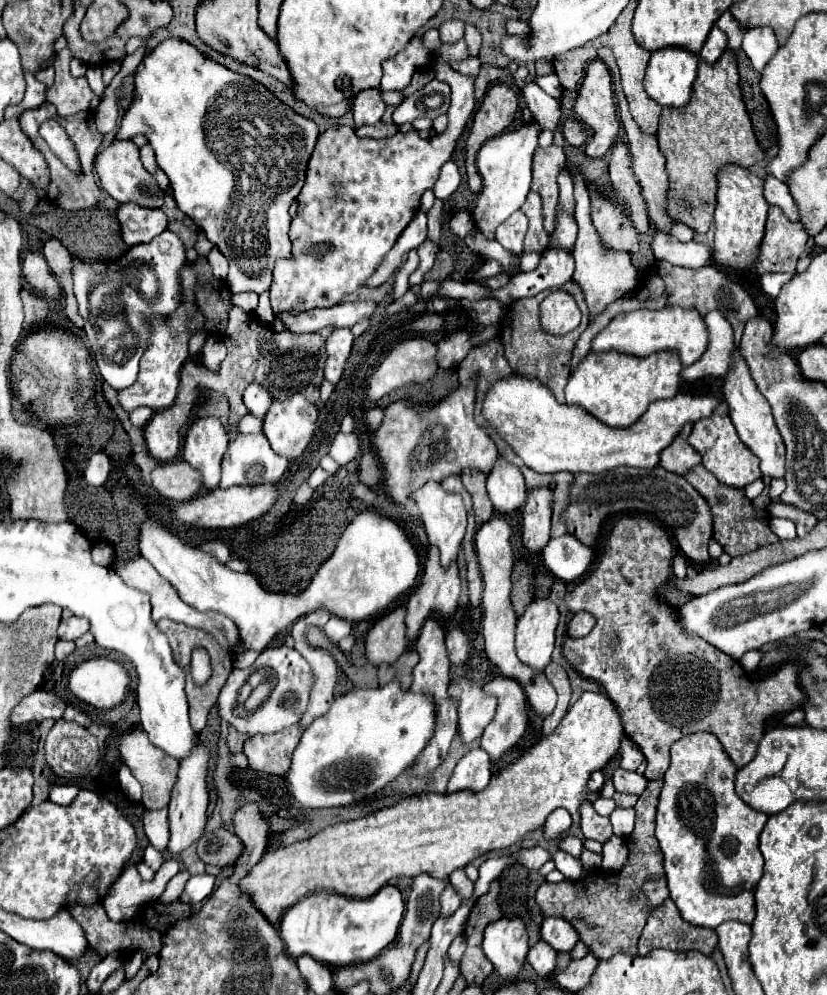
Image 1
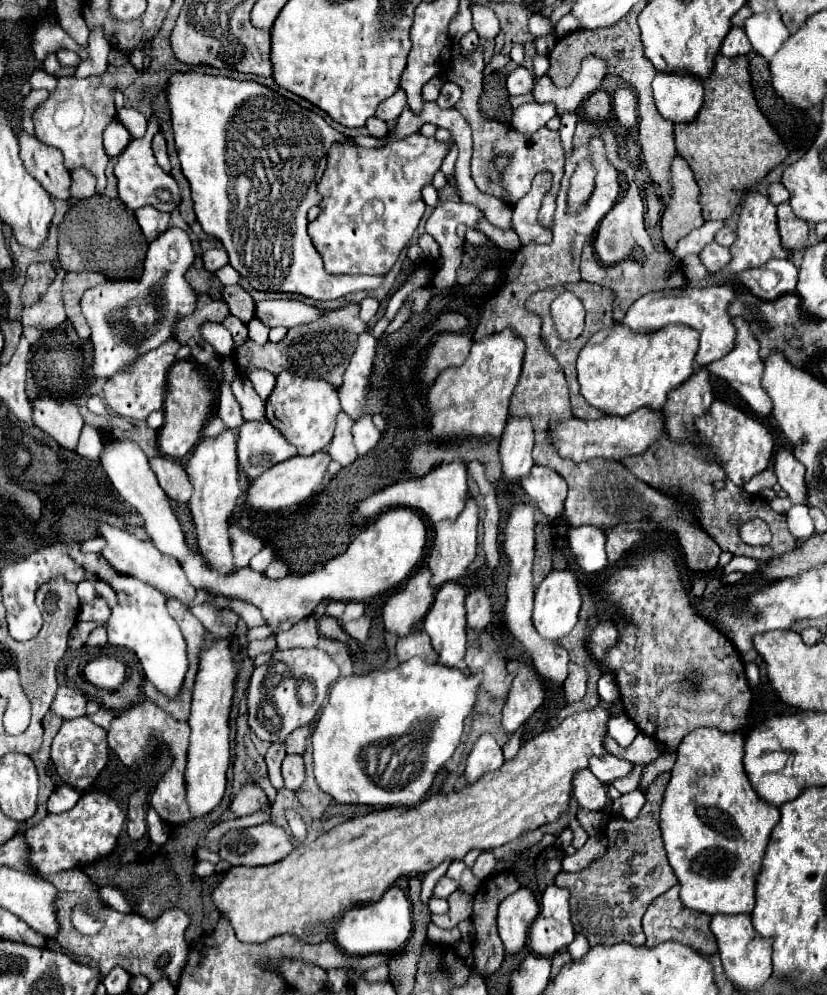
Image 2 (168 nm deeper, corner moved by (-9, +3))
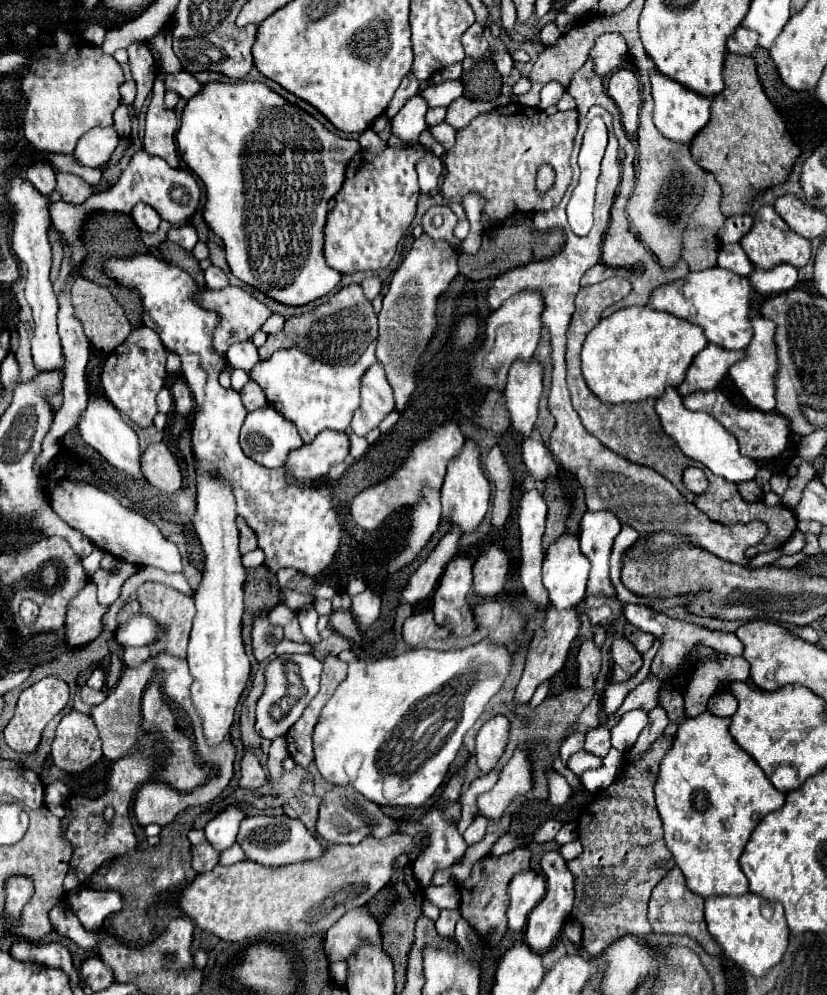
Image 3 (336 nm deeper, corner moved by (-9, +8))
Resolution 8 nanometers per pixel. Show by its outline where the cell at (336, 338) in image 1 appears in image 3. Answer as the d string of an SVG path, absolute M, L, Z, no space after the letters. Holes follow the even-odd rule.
M375 361L361 377L361 405L353 415L351 431L363 437L367 431L377 427L393 409L393 389L385 377L383 363Z

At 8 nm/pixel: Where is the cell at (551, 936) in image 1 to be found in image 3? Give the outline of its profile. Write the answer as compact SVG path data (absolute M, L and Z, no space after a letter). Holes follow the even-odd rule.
M549 851L543 855L541 859L541 869L543 875L547 879L547 891L545 897L541 899L541 903L531 911L529 921L527 921L527 929L525 929L525 941L527 945L537 951L537 953L547 953L551 949L551 945L555 943L555 939L559 937L571 907L573 907L573 875L567 871L565 859L559 855L559 851Z

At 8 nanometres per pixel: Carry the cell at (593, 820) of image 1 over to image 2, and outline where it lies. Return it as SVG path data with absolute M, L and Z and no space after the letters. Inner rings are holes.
M583 768L581 772L575 772L573 784L573 794L579 800L579 804L587 810L601 810L607 802L607 790L605 786L591 774L591 770Z

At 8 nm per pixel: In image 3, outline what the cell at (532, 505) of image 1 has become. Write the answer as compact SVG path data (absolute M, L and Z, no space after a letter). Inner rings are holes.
M537 431L523 441L523 463L535 481L547 481L559 473L559 465Z

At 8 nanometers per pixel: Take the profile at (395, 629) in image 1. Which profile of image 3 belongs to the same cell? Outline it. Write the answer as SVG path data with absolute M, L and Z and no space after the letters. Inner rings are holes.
M449 531L437 543L437 547L429 553L429 557L417 567L417 571L401 587L401 591L399 591L401 605L421 603L423 599L427 599L435 591L437 581L441 579L447 563L457 553L457 541L459 541L459 535L455 535L455 531Z

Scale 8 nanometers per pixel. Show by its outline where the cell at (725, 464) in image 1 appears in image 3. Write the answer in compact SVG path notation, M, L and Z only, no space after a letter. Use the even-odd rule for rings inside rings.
M699 391L695 395L687 395L687 399L683 399L683 403L691 411L711 413L729 433L733 433L737 437L741 455L745 455L745 457L751 457L755 461L771 459L771 457L777 457L787 447L789 423L779 413L763 413L759 409L735 409L727 401L727 397L723 393L719 393L719 391L707 391L707 393Z

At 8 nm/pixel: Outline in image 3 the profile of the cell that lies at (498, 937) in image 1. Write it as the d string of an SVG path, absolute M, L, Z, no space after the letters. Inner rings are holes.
M525 871L513 879L513 883L509 885L511 903L507 911L509 931L523 931L529 911L543 899L543 895L545 895L543 875L535 871Z

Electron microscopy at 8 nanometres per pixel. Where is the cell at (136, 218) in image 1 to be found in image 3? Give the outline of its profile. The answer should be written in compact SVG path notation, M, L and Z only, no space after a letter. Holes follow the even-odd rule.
M145 203L135 205L133 211L131 211L131 217L133 217L135 223L141 227L141 231L149 231L149 233L157 231L157 227L159 227L159 223L161 223L159 213L157 213L153 207L145 205Z

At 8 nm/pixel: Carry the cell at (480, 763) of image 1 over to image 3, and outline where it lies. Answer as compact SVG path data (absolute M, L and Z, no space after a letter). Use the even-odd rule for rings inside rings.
M495 715L479 729L475 739L475 759L481 773L489 773L501 759L507 745L507 729L509 721L503 715Z

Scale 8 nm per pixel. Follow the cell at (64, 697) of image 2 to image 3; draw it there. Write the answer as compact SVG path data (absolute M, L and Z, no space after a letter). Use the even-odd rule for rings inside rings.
M81 687L81 701L83 703L87 703L87 705L99 705L99 703L103 703L103 699L105 699L107 695L105 695L105 691L95 691L95 689L91 689L91 687Z

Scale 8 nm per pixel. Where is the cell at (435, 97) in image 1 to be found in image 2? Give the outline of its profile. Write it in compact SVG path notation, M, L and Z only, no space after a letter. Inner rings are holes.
M445 82L439 92L437 104L439 104L439 108L453 108L459 98L461 98L461 88L453 82Z

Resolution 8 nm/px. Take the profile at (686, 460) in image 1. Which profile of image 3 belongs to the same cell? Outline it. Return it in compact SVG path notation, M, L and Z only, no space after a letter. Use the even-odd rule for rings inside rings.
M709 343L695 355L685 381L677 387L679 395L685 397L695 391L713 391L727 373L727 367L739 361L739 357L743 357L743 351L723 351Z

